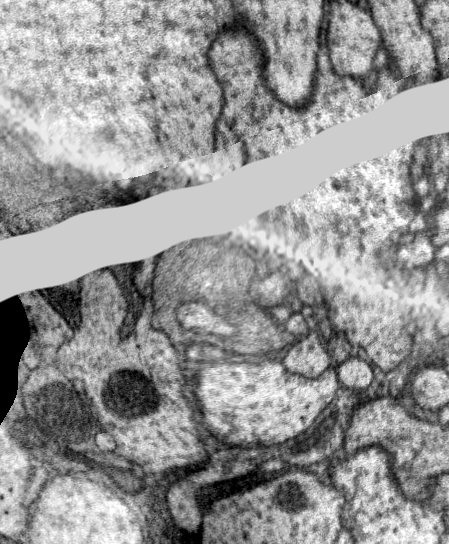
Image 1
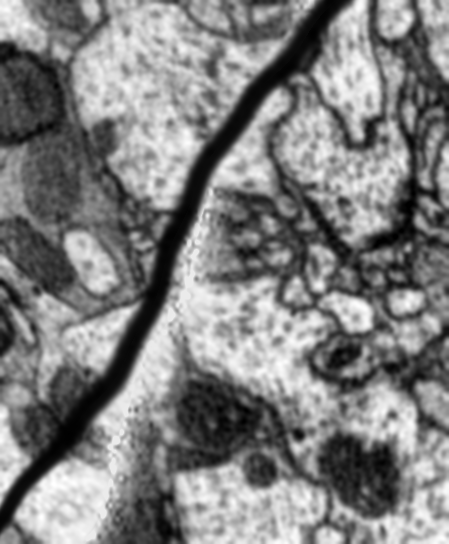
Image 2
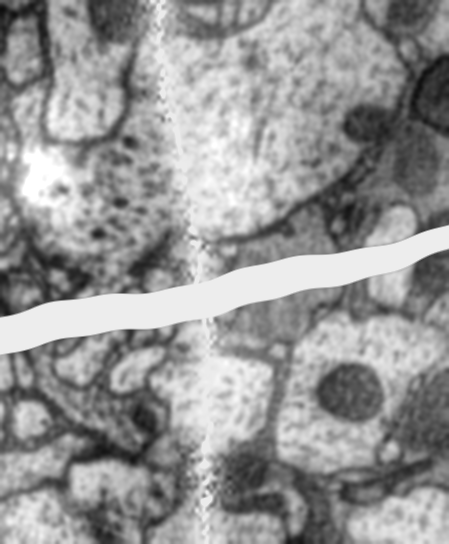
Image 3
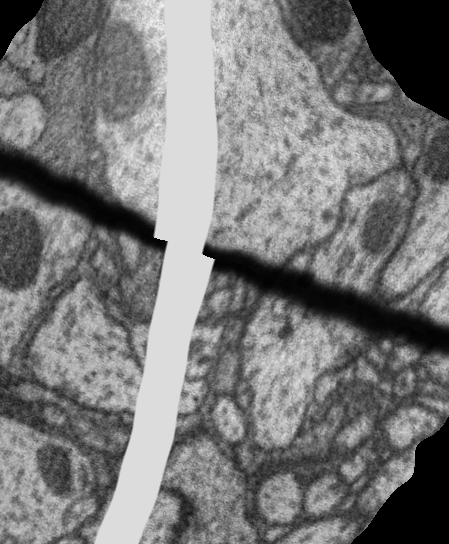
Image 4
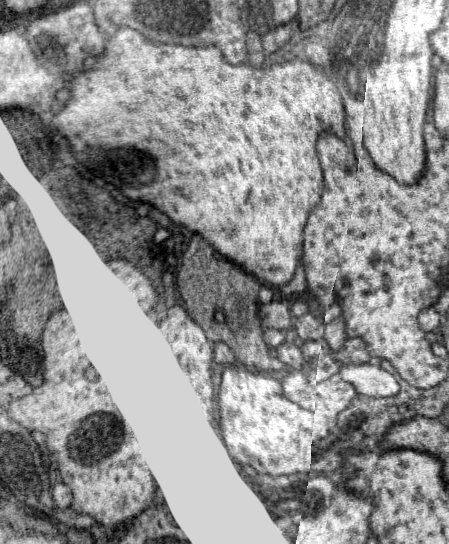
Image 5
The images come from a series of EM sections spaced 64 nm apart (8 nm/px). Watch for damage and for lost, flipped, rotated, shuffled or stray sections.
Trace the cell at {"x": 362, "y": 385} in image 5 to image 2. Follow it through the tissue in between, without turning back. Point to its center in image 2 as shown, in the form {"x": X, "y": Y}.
{"x": 356, "y": 313}

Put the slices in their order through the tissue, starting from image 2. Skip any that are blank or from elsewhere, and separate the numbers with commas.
2, 3, 5, 1, 4

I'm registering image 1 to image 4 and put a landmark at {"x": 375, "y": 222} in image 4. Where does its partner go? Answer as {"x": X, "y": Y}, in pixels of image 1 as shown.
{"x": 242, "y": 57}

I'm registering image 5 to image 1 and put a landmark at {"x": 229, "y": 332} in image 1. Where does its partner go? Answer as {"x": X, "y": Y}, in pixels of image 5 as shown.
{"x": 237, "y": 339}

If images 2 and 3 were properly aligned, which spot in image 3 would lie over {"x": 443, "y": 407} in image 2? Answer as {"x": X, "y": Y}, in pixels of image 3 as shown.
{"x": 41, "y": 459}

